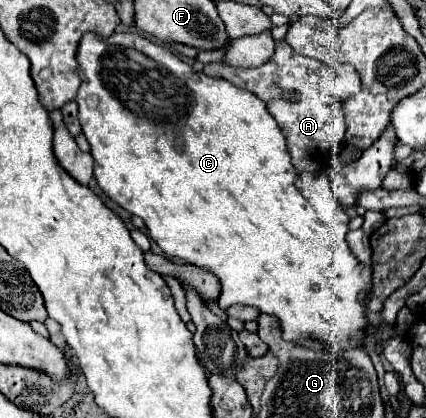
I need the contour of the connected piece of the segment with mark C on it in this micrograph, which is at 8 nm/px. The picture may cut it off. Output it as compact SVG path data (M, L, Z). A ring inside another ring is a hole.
M85 33L85 37L79 43L77 65L79 65L77 75L81 77L81 87L79 87L75 101L79 105L79 123L81 123L83 135L87 137L87 141L91 145L91 155L93 155L93 163L95 163L93 165L95 179L97 179L99 187L115 203L119 203L123 209L127 209L133 215L139 215L145 221L149 237L159 245L159 249L165 255L183 259L197 267L207 265L209 269L213 269L213 273L221 279L221 297L219 297L217 305L223 311L229 309L231 305L253 305L261 313L275 315L281 321L283 339L287 339L287 341L293 341L299 337L313 337L313 339L323 339L329 345L337 345L339 349L347 349L351 345L361 345L363 329L367 325L365 297L371 289L371 271L367 267L363 267L347 247L345 235L347 235L349 227L347 227L348 223L344 222L347 213L343 209L346 207L343 207L343 203L333 193L333 175L337 173L337 169L341 165L349 165L349 163L343 164L340 160L339 165L331 166L330 164L327 169L321 169L321 171L295 173L295 169L289 161L289 147L285 145L285 135L281 133L281 129L277 129L277 121L273 121L273 117L269 117L269 111L265 109L265 103L259 97L255 97L253 93L249 93L245 89L237 89L233 83L229 83L225 79L217 79L217 77L211 79L205 73L193 71L193 67L189 63L181 61L169 49L165 49L157 43L151 43L143 35L113 33L111 37L105 39L105 37L97 37L97 33ZM125 51L137 51L137 61L131 59Z

